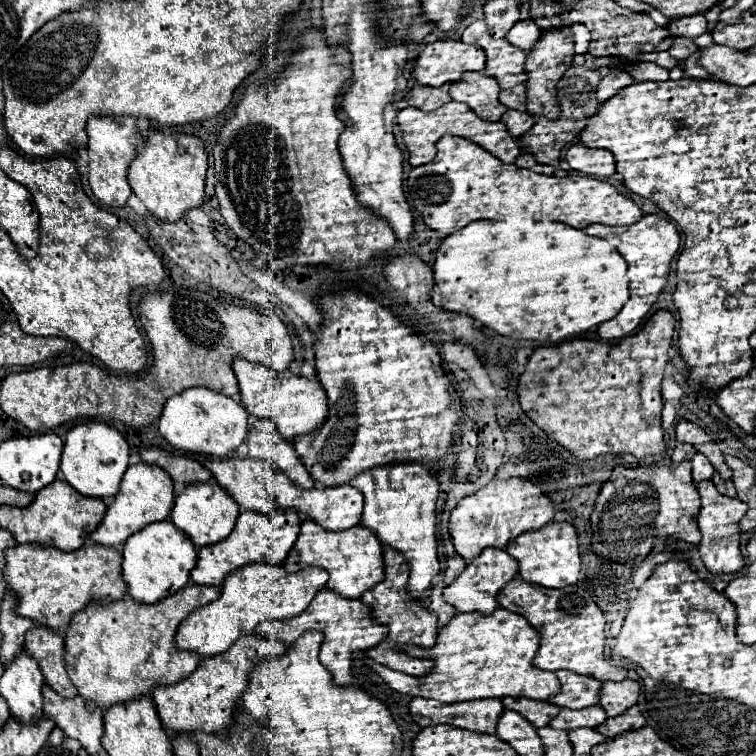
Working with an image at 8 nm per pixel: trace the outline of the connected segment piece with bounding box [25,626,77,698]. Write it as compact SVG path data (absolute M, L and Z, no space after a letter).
M35 626L31 628L31 632L27 632L25 652L39 662L47 686L51 686L63 698L77 696L77 688L71 684L65 670L65 642L61 634L51 632L49 628Z

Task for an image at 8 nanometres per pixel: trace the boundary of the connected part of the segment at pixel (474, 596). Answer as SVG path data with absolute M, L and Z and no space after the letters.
M485 548L477 558L473 558L465 570L443 590L443 598L453 604L457 608L457 612L485 612L491 614L499 608L497 596L501 592L501 588L511 582L513 578L517 578L519 572L519 562L509 556L505 550L501 548Z

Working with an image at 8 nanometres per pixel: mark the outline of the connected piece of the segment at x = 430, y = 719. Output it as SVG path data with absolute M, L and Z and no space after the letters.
M413 698L411 716L419 726L437 726L437 724L451 724L457 728L467 728L475 732L495 734L497 722L503 714L503 704L499 698L485 698L485 700L469 700L457 704L445 704L427 698Z

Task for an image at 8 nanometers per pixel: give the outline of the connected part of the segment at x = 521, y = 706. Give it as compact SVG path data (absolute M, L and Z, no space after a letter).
M529 698L513 700L513 710L523 714L535 728L547 726L561 712L561 708L557 704L549 704L549 702L541 702L541 700L529 700Z

